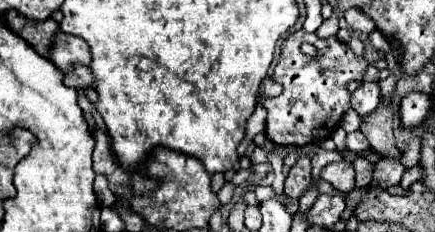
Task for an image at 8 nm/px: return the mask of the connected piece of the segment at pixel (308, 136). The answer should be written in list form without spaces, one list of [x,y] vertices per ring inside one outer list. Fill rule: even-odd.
[[[292,32],[282,42],[280,62],[274,68],[272,80],[284,86],[284,92],[274,98],[264,100],[266,108],[266,138],[280,146],[306,146],[322,138],[332,136],[338,128],[342,116],[350,108],[350,92],[346,84],[350,80],[362,80],[368,62],[364,56],[356,56],[348,44],[340,42],[336,36],[318,38],[314,32]],[[310,42],[316,48],[316,56],[308,58],[300,46]]]

